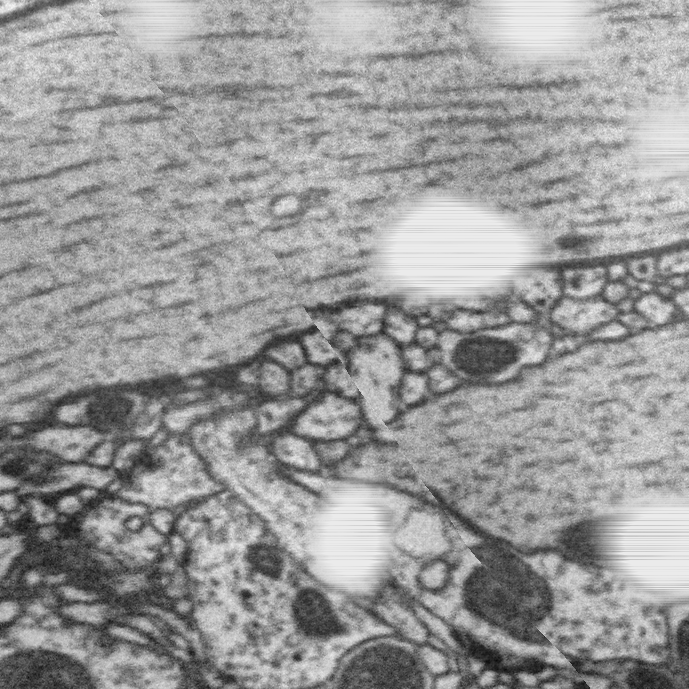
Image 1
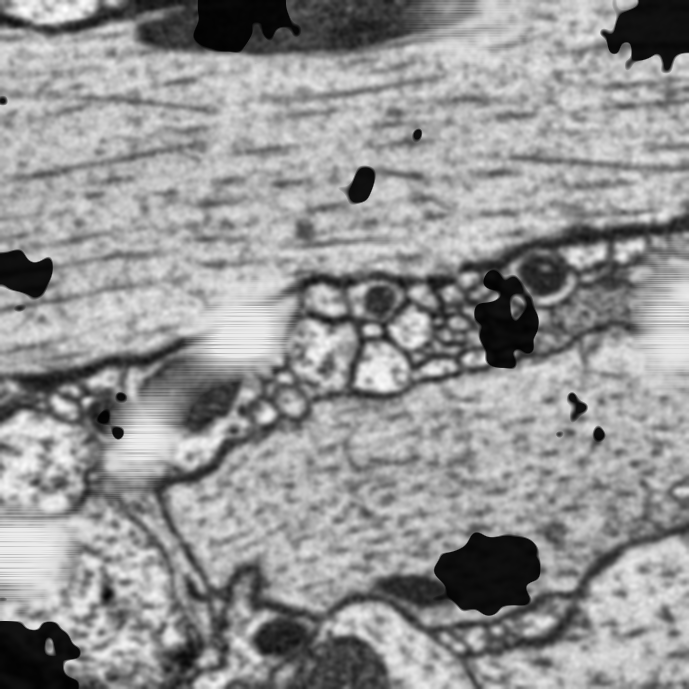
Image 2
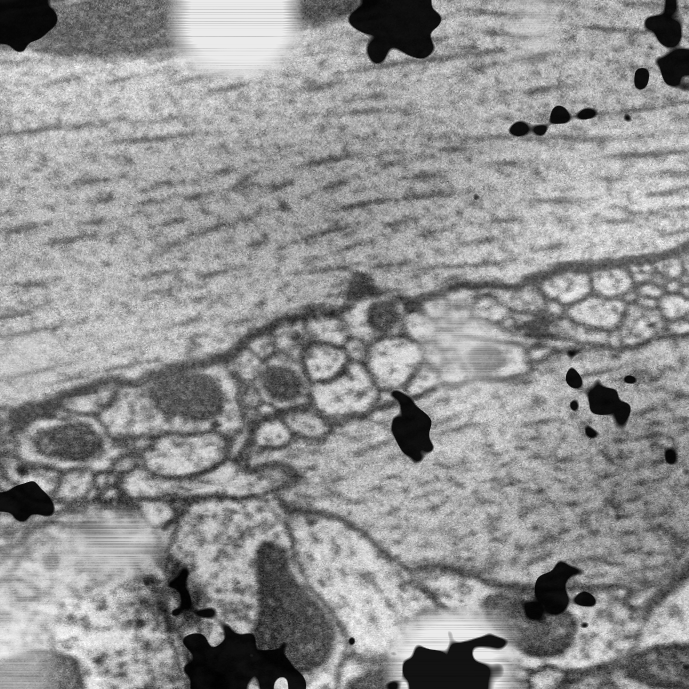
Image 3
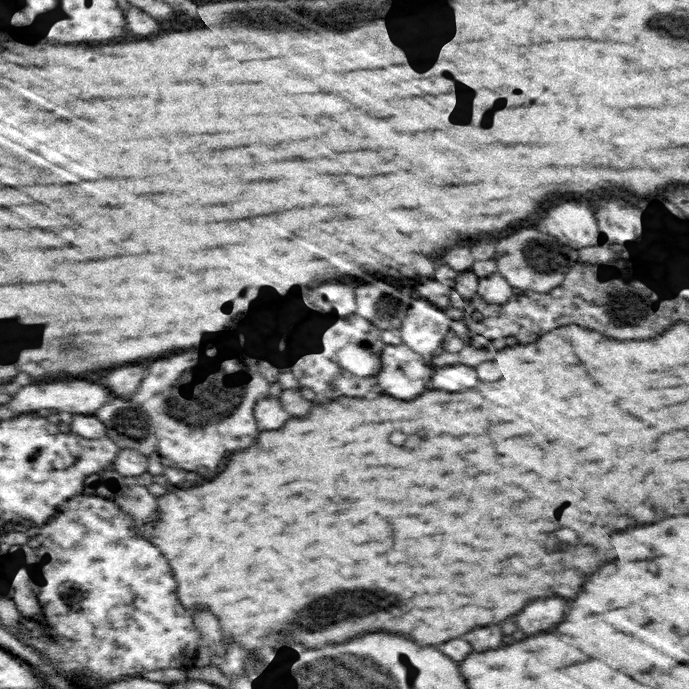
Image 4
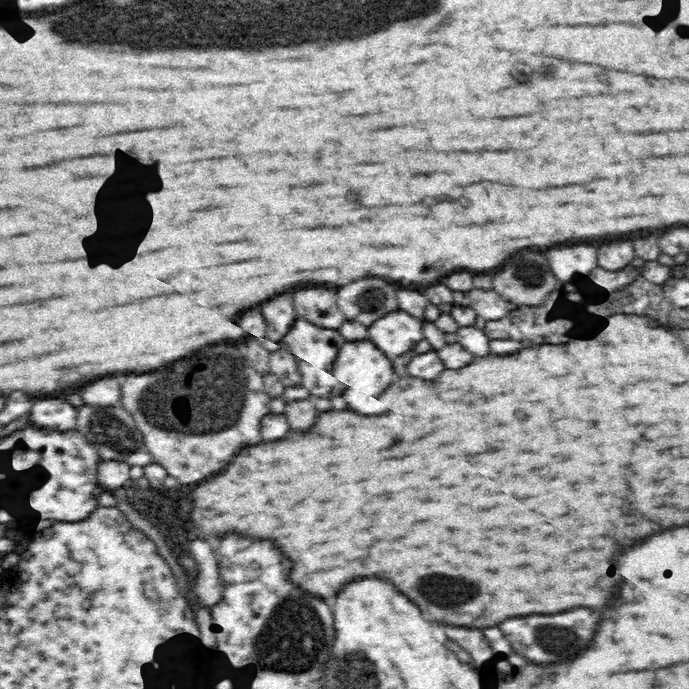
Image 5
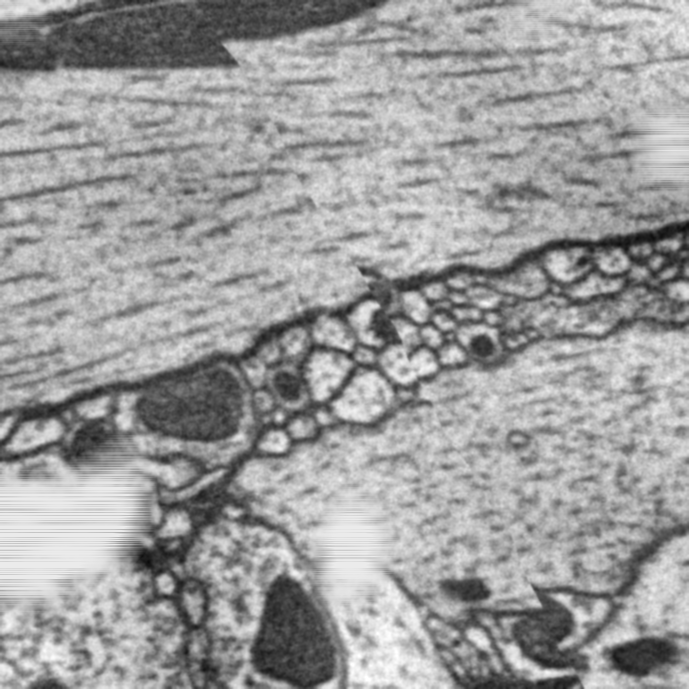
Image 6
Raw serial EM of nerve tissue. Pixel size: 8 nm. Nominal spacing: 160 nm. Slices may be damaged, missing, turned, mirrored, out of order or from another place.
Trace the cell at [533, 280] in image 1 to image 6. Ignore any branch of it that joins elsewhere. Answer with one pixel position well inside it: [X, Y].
[566, 267]

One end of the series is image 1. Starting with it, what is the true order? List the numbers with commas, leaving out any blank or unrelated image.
1, 3, 6, 5, 2, 4

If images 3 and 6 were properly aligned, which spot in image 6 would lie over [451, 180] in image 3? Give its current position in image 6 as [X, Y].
[444, 168]

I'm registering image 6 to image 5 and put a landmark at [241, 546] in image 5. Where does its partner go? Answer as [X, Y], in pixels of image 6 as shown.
[240, 553]

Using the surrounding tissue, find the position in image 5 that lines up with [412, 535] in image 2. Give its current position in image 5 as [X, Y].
[420, 540]

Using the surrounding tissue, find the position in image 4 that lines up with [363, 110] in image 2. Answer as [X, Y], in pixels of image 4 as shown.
[355, 100]

